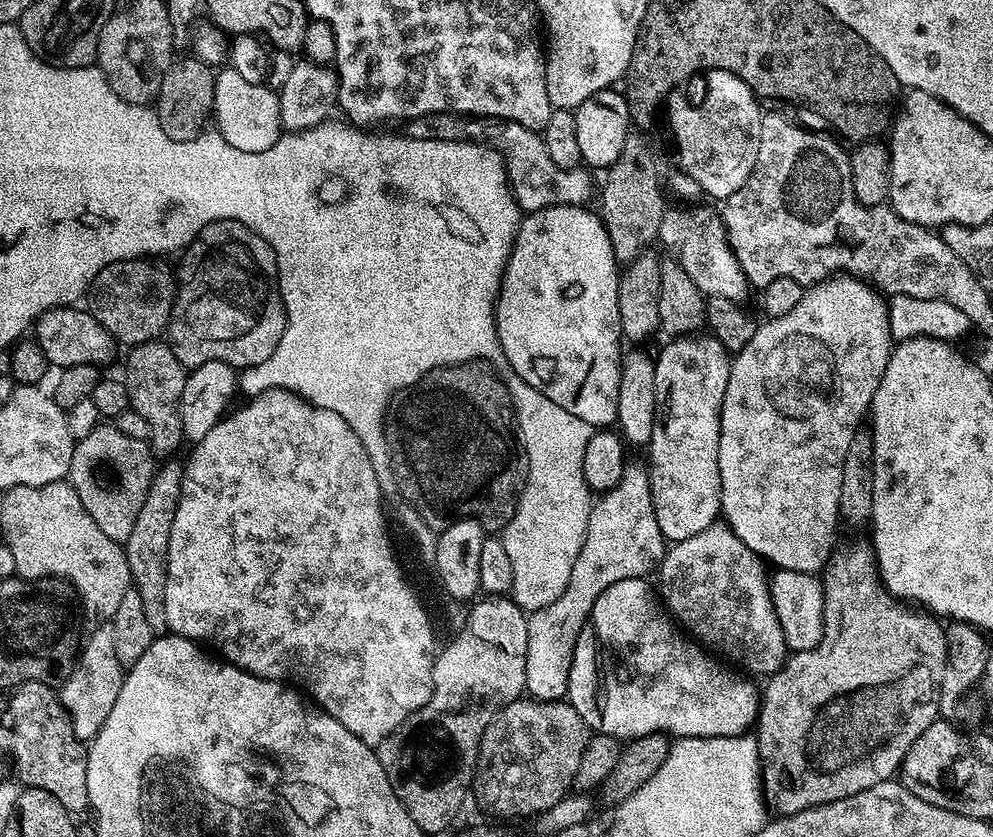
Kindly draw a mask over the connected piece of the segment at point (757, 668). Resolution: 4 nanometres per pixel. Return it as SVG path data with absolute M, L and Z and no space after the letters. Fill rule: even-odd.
M717 522L706 526L706 530L702 530L702 534L694 534L694 538L675 541L665 551L658 569L658 577L660 576L658 596L663 607L701 645L707 646L713 653L719 654L721 657L729 656L729 658L724 657L729 661L737 660L741 664L741 666L739 665L741 669L749 668L749 670L744 669L749 673L764 672L763 674L771 674L777 672L784 665L790 649L784 640L782 626L774 614L772 600L768 597L770 580L766 572L764 576L764 568L766 569L765 561L756 556L754 550L750 550L728 528L727 524Z

